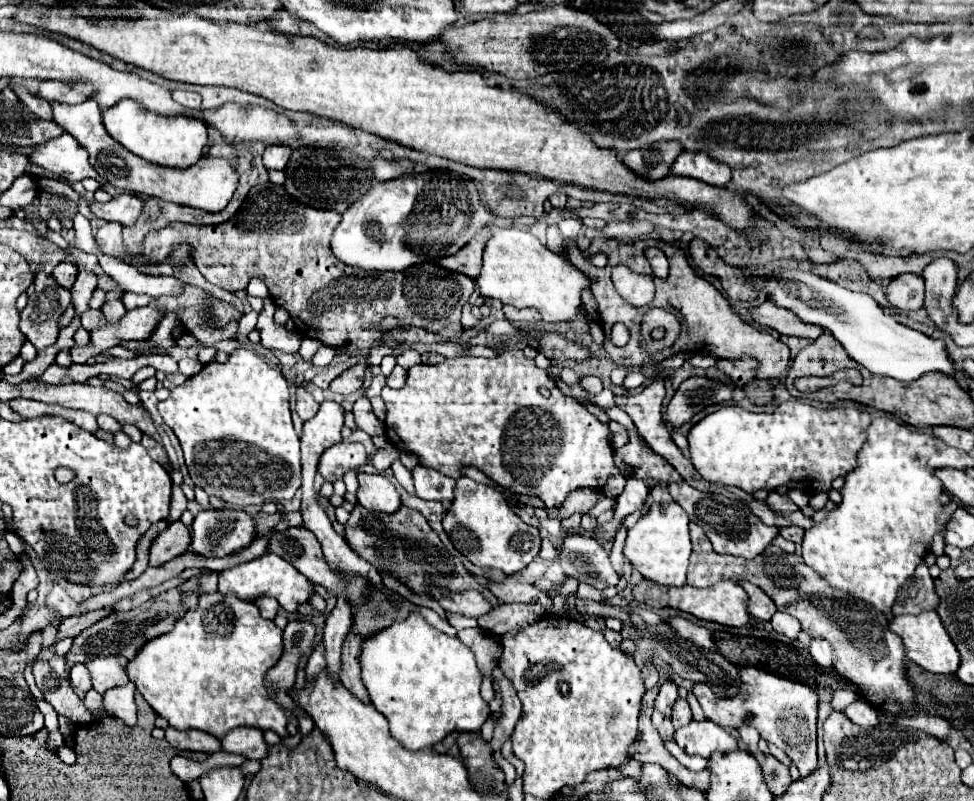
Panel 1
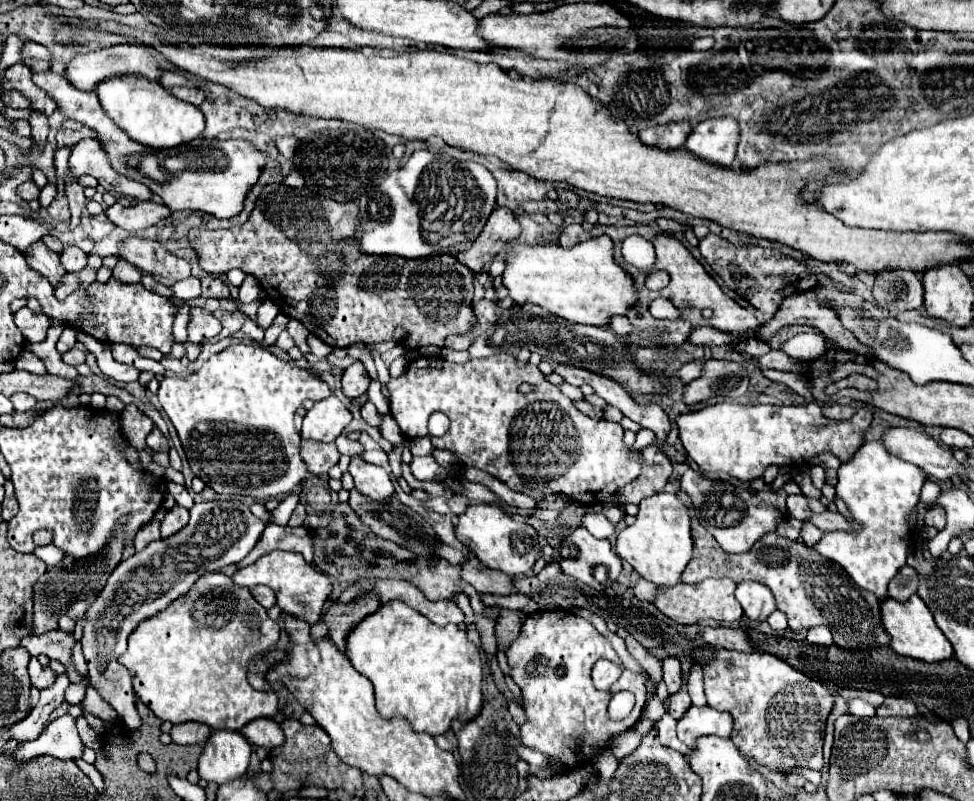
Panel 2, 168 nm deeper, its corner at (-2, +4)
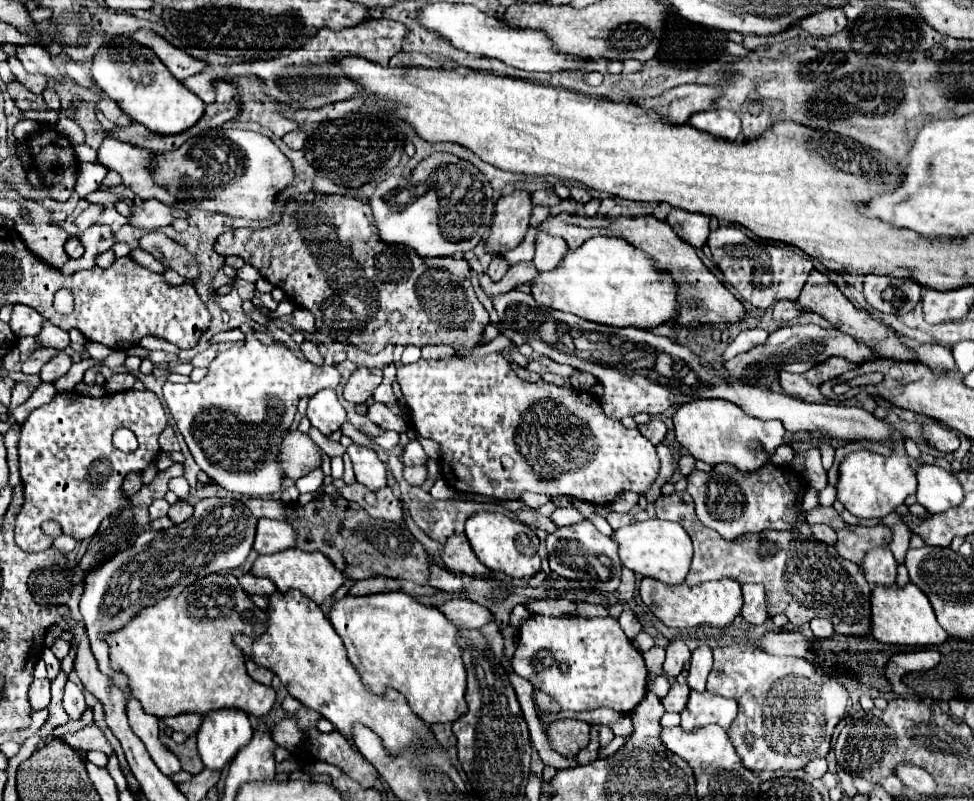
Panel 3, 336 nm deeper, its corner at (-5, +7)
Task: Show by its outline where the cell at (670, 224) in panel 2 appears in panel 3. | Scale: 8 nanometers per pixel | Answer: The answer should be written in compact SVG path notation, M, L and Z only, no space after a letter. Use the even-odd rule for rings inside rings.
M673 208L666 221L676 234L693 247L702 247L710 234L710 217ZM702 219L702 223L700 223Z

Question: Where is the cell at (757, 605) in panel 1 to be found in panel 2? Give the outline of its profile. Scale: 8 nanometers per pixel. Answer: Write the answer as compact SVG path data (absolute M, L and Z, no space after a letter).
M753 580L737 584L735 598L743 606L743 612L749 620L759 620L759 622L767 620L767 616L775 610L775 600L773 600L769 588L765 588L759 582L753 582Z

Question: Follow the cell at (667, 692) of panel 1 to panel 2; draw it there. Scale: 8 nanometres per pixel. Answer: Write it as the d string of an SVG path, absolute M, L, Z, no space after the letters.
M669 656L663 660L663 680L667 684L669 694L675 694L681 688L681 664L677 658Z

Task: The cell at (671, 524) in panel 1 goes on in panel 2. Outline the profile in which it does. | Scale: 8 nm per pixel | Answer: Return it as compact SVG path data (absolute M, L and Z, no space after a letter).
M659 492L657 496L645 498L639 504L635 524L625 526L619 532L615 552L619 554L619 558L627 560L635 568L635 572L639 572L641 578L657 586L675 586L681 580L681 574L693 552L691 524L683 502L675 494L667 492Z

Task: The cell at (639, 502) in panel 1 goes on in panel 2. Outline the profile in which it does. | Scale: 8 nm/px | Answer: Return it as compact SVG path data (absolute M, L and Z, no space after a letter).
M587 508L581 526L585 526L595 538L611 538L613 532L617 530L601 512L593 512L593 508Z

